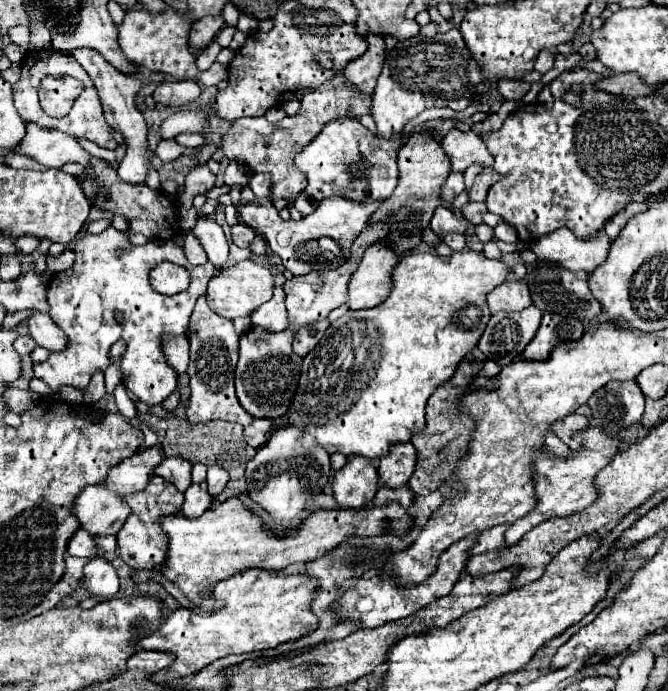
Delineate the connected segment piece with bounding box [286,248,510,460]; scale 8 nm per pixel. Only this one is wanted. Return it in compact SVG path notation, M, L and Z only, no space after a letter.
M470 248L462 250L462 252L452 252L452 256L444 258L444 256L438 256L434 252L414 252L414 254L406 254L392 270L392 284L390 284L390 294L388 298L370 308L370 310L358 310L358 312L346 312L342 318L338 318L334 324L328 326L328 330L324 332L320 344L308 352L302 360L302 372L300 372L300 378L298 378L298 388L296 388L296 396L292 398L294 402L288 406L286 410L286 422L290 426L298 426L302 428L302 432L310 434L318 446L322 446L328 454L336 454L336 452L342 452L346 456L350 454L358 454L358 456L364 456L368 460L378 460L382 456L386 456L390 452L390 448L394 444L404 444L408 442L416 432L420 432L424 428L424 408L426 408L426 402L428 398L432 396L432 392L444 382L448 380L458 362L478 344L488 320L490 320L490 310L488 310L488 304L486 304L486 292L494 290L498 284L502 284L508 276L508 268L500 262L500 260L488 260L484 258L480 252L474 252Z

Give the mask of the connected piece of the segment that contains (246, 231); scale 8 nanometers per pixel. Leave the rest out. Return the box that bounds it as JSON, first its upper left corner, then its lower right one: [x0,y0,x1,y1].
[232,222,256,248]

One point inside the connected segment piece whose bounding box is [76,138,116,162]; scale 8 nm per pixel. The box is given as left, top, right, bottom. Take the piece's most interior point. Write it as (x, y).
(94, 150)

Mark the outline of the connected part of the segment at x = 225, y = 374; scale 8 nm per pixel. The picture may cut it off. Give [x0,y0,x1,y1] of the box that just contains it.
[186,296,254,426]

